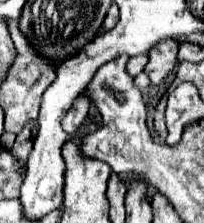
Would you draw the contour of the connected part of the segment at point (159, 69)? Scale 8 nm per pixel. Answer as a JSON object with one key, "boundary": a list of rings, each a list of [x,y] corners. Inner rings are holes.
{"boundary":[[[159,43],[157,47],[153,47],[151,55],[149,55],[149,63],[147,63],[147,75],[151,77],[151,85],[159,85],[165,75],[177,65],[177,49],[179,43]]]}

